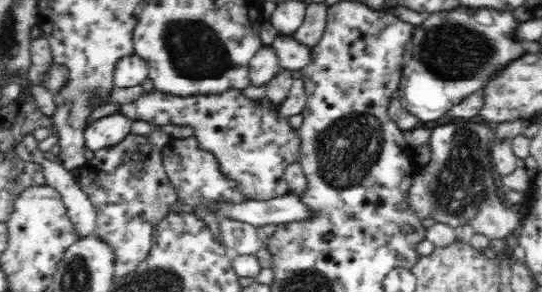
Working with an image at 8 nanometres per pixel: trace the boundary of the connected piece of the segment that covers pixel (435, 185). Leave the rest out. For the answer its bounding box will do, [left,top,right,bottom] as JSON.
[400,121,523,239]

